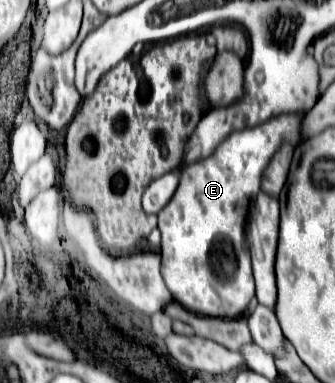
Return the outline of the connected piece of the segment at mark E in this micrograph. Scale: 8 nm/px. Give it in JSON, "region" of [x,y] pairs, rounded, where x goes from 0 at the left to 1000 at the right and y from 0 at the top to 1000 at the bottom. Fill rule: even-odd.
{"region":[[[833,298],[785,324],[755,334],[725,334],[690,345],[648,392],[582,428],[546,433],[540,475],[504,533],[475,554],[475,601],[481,601],[481,715],[510,757],[516,778],[558,804],[564,815],[606,825],[654,825],[654,830],[707,830],[725,825],[749,778],[761,773],[761,736],[749,715],[743,648],[731,621],[731,574],[743,538],[767,501],[779,496],[779,460],[809,423],[815,402],[839,386],[845,371],[875,381],[899,366],[899,319],[910,298]]]}

